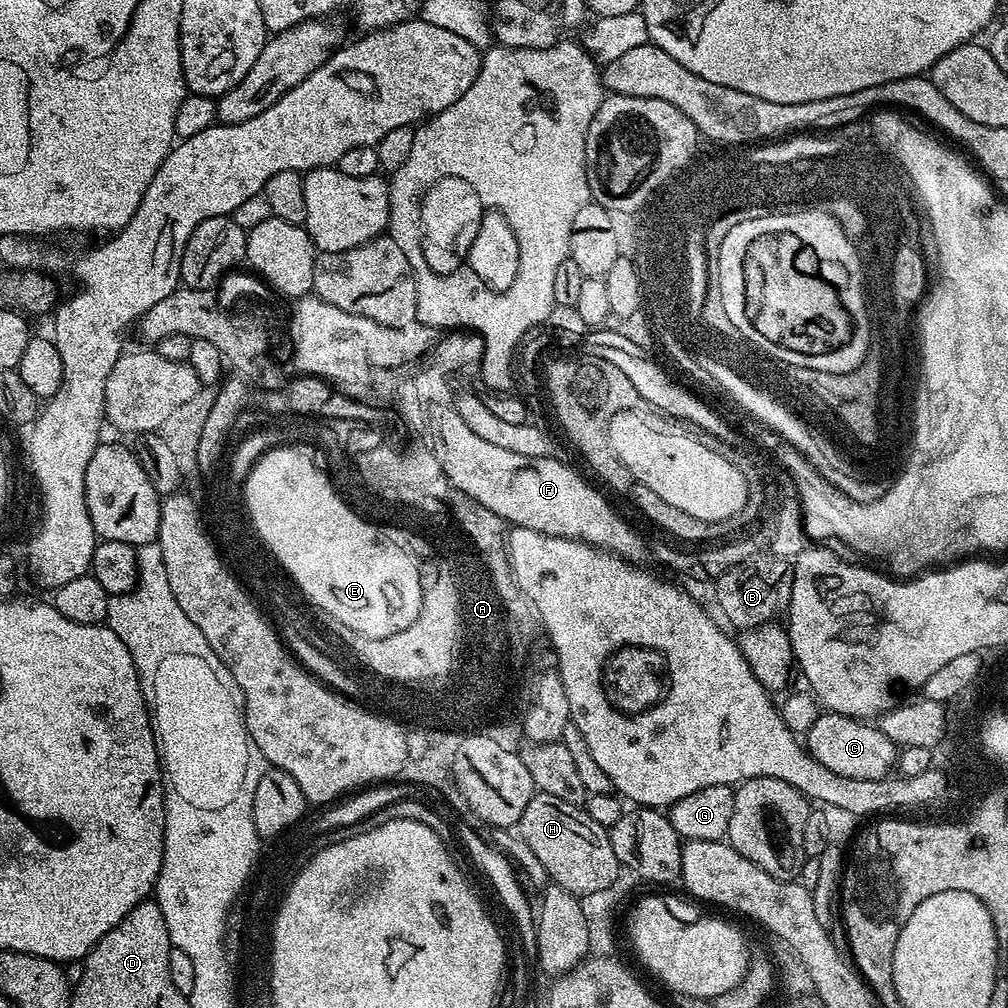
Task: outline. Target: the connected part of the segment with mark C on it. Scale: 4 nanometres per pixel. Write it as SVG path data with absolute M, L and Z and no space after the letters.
M825 711L817 716L814 726L810 726L806 734L806 747L817 762L826 766L826 770L834 770L834 774L842 774L842 778L882 780L898 764L898 745L886 738L875 723L837 712Z

